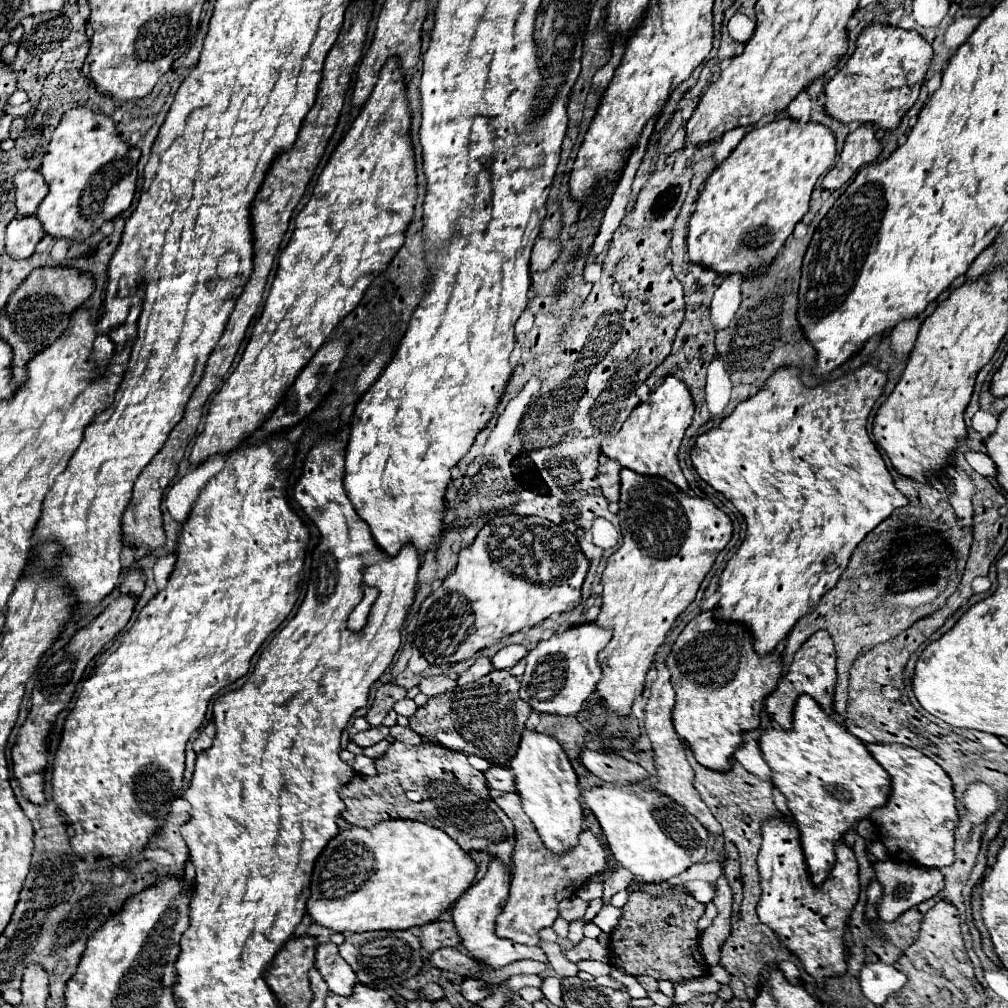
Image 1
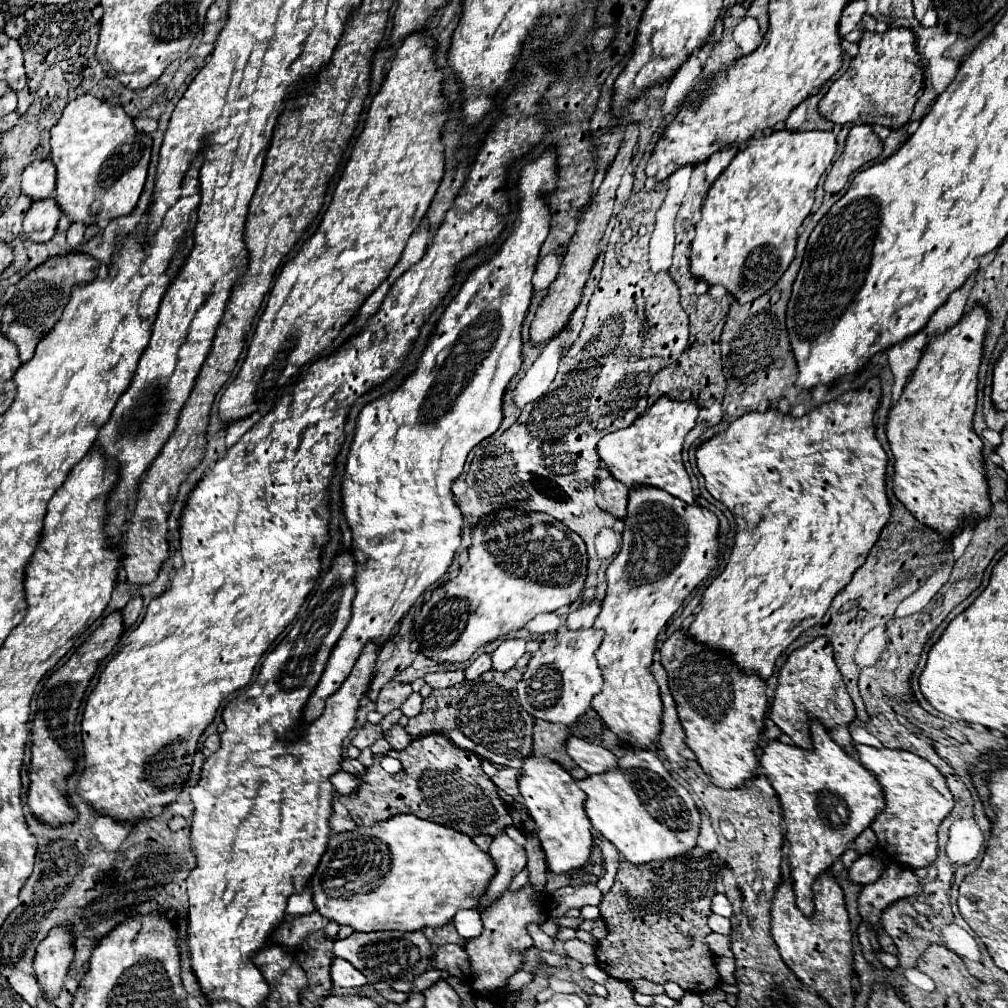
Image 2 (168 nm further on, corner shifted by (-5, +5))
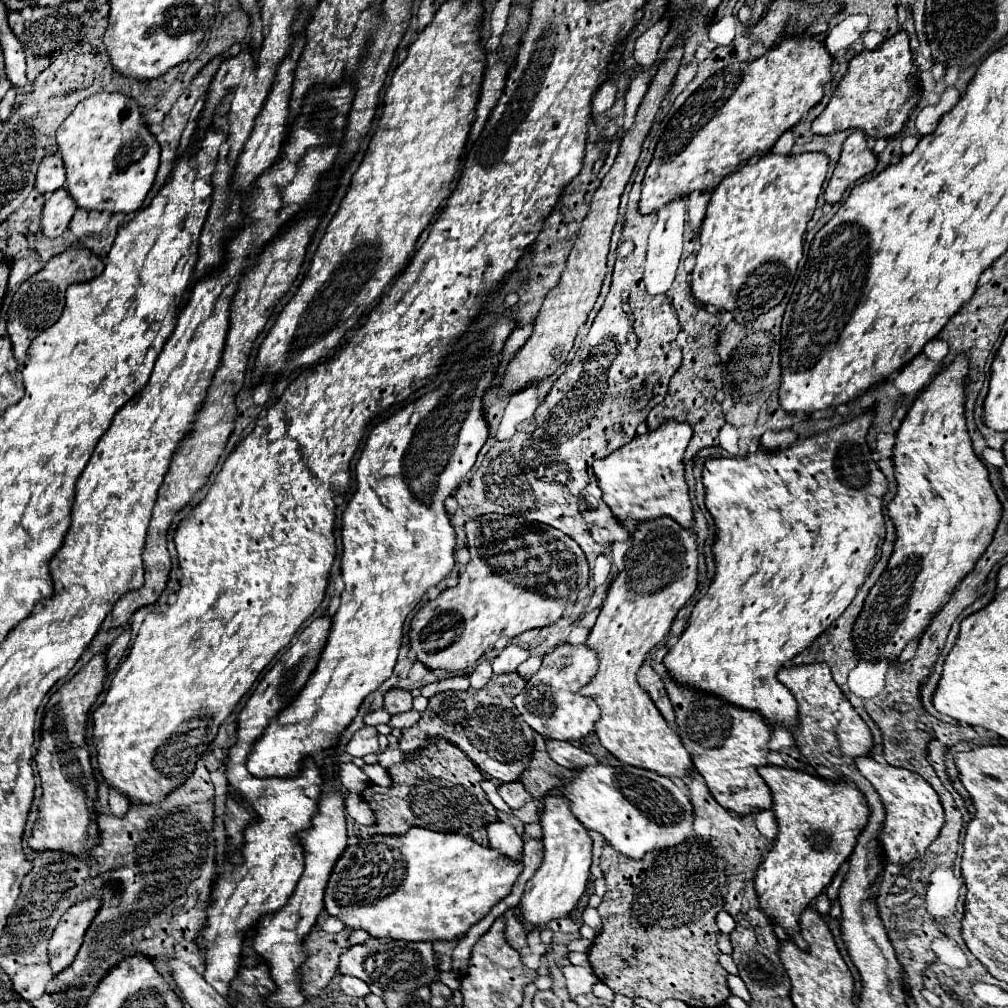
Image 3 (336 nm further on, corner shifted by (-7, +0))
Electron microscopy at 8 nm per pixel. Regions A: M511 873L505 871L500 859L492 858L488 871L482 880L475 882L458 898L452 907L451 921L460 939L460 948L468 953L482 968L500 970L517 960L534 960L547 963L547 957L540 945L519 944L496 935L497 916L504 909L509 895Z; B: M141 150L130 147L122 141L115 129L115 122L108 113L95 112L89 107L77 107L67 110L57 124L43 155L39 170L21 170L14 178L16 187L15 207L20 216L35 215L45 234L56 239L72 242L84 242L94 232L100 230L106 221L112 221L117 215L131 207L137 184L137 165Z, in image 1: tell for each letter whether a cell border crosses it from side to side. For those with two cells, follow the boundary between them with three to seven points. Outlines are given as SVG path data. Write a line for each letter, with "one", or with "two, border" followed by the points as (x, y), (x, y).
A: one
B: two, border (39, 170), (48, 189), (37, 205), (35, 214)

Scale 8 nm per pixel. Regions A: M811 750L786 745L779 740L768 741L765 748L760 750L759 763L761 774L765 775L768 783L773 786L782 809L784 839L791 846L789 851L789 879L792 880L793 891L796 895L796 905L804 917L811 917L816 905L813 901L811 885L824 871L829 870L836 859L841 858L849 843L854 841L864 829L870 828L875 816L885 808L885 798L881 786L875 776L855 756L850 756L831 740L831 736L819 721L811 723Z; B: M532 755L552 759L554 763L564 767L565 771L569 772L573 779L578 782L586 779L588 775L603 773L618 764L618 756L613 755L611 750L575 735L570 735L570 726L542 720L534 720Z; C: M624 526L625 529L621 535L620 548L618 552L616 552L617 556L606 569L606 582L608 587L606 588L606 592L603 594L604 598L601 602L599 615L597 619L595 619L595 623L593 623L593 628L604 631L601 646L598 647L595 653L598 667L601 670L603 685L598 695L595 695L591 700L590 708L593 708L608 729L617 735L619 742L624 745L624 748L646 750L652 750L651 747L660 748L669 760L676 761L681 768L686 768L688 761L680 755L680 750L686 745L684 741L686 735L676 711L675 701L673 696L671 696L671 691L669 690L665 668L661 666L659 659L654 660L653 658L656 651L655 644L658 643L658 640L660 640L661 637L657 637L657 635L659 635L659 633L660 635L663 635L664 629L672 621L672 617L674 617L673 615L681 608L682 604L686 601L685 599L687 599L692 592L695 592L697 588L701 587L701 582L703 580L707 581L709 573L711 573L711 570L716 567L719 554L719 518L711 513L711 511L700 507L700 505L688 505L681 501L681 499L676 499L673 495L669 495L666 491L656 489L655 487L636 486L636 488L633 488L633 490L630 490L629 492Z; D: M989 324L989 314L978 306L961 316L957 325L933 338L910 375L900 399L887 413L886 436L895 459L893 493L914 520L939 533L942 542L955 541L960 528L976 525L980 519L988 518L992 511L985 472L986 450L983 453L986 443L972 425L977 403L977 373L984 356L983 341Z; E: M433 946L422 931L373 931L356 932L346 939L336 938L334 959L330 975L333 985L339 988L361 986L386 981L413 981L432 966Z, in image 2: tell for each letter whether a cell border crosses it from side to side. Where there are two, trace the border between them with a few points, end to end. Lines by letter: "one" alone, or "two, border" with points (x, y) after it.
A: one
B: two, border (569, 733), (564, 740), (564, 749), (588, 774)
C: two, border (654, 660), (649, 667), (649, 672), (658, 686), (658, 693), (662, 703), (658, 747)
D: one
E: two, border (334, 958), (340, 957), (350, 962), (366, 977), (369, 983)

